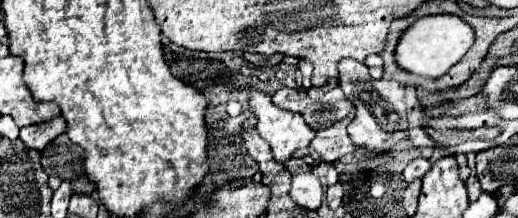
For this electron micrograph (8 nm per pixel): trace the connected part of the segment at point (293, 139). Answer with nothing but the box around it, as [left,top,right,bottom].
[250,90,314,162]

